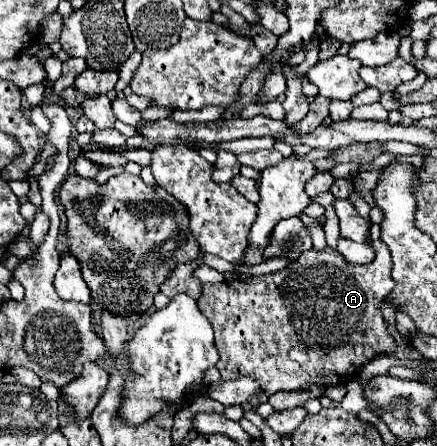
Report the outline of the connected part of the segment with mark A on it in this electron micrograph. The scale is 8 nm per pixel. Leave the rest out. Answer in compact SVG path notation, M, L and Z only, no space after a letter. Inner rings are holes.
M376 240L376 258L370 264L350 264L338 250L308 250L286 268L254 276L250 282L220 282L202 284L198 298L200 312L210 320L216 336L220 360L216 368L222 380L236 380L240 376L256 378L270 396L278 390L302 390L310 382L320 386L346 384L356 376L362 364L378 354L392 352L392 338L388 338L386 322L380 312L380 302L394 290L392 258L382 240Z

